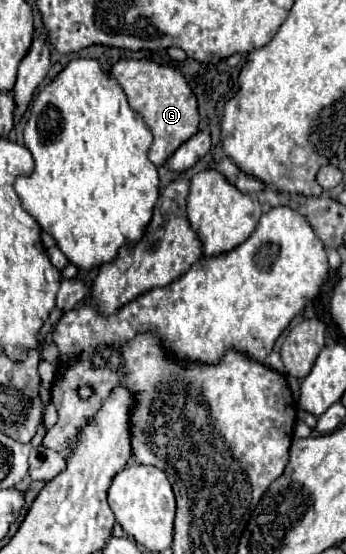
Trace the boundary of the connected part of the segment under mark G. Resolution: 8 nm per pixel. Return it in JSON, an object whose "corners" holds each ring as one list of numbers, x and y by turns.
{"corners":[[122,59,112,65,110,77,114,77,120,83,132,111,136,111,146,121,146,125,154,135,154,143,148,149,148,159,156,167,164,165,168,157,172,157,174,151,198,131,196,95,188,87,184,75,178,69,162,67,148,59,140,59,140,61]]}

